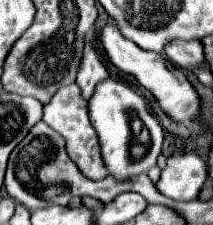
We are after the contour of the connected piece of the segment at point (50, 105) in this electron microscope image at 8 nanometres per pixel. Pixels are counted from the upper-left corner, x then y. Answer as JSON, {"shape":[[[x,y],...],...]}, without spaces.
{"shape":[[[76,83],[66,85],[66,87],[62,87],[54,93],[54,97],[44,105],[42,121],[48,123],[52,129],[56,129],[66,139],[68,155],[78,165],[78,169],[82,171],[84,177],[88,177],[92,181],[98,181],[98,179],[104,179],[108,175],[108,169],[104,165],[102,153],[100,153],[100,145],[96,141],[94,127],[88,121],[88,101],[84,101]]]}

